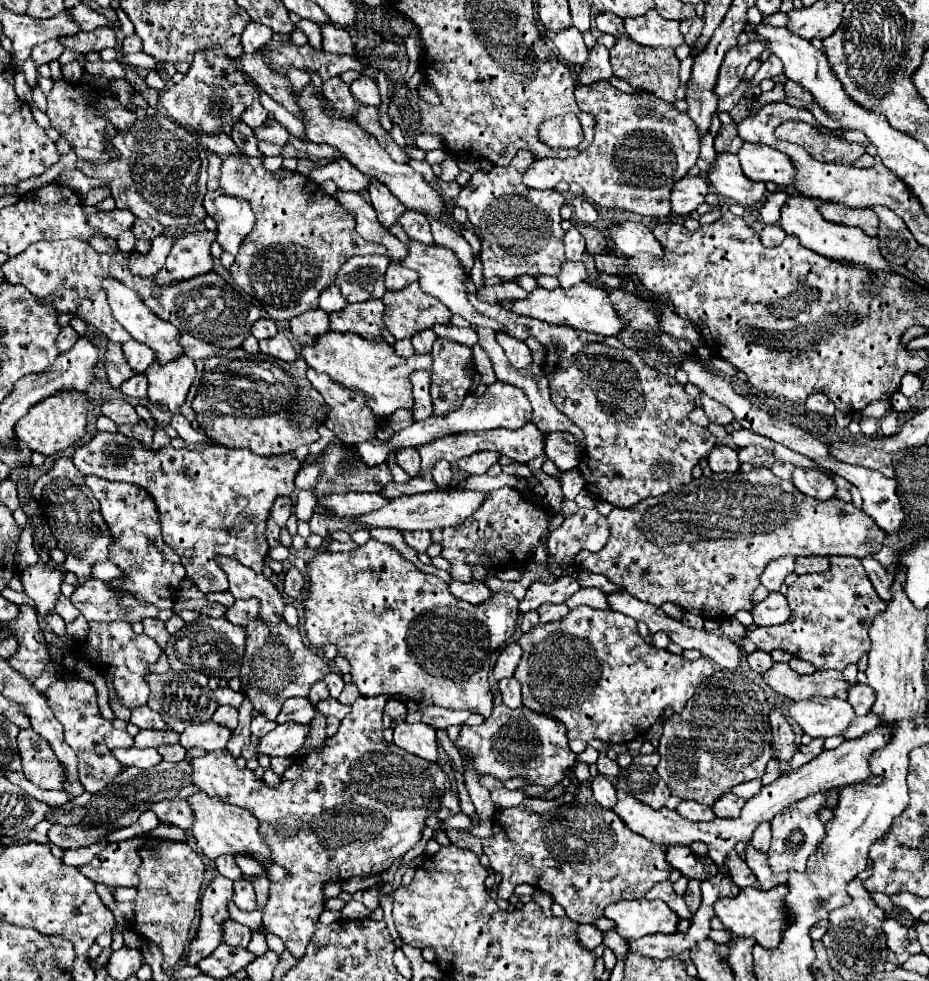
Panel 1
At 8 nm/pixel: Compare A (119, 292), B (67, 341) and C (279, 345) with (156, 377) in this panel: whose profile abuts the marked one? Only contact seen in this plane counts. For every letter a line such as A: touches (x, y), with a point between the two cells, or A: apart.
A: touches (169, 361)
B: apart
C: apart

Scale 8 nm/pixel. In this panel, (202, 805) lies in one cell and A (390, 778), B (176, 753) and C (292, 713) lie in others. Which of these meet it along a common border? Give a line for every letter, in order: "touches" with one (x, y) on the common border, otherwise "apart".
A: touches (250, 813)
B: apart
C: apart

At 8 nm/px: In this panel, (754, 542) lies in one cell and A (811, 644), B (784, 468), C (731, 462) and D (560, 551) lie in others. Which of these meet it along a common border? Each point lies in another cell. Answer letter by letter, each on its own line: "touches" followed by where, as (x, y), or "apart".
A: touches (845, 555)
B: touches (777, 475)
C: touches (726, 471)
D: touches (599, 549)

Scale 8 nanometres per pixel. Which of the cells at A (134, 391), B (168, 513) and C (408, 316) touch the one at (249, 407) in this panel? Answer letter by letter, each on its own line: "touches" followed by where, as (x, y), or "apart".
A: apart
B: touches (250, 450)
C: apart

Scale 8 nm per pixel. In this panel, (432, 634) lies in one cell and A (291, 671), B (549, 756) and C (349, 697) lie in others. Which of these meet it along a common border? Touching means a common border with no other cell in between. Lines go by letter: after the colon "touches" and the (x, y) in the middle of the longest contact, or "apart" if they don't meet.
A: touches (313, 648)
B: touches (492, 710)
C: touches (356, 687)

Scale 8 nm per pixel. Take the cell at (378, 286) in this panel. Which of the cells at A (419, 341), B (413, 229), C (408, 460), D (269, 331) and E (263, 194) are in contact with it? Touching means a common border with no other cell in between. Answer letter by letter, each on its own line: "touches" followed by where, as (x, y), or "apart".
A: apart
B: apart
C: apart
D: apart
E: touches (352, 257)

